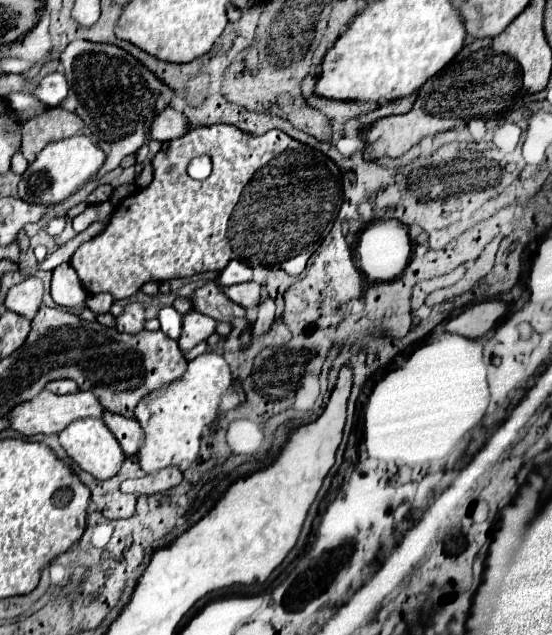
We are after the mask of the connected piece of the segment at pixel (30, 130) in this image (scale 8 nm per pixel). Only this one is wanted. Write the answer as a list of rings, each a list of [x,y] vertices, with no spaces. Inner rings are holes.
[[[61,107],[49,109],[49,111],[29,119],[23,125],[21,151],[27,157],[27,161],[31,163],[47,143],[67,139],[67,137],[75,135],[79,129],[83,129],[83,121],[75,113],[65,111]]]

